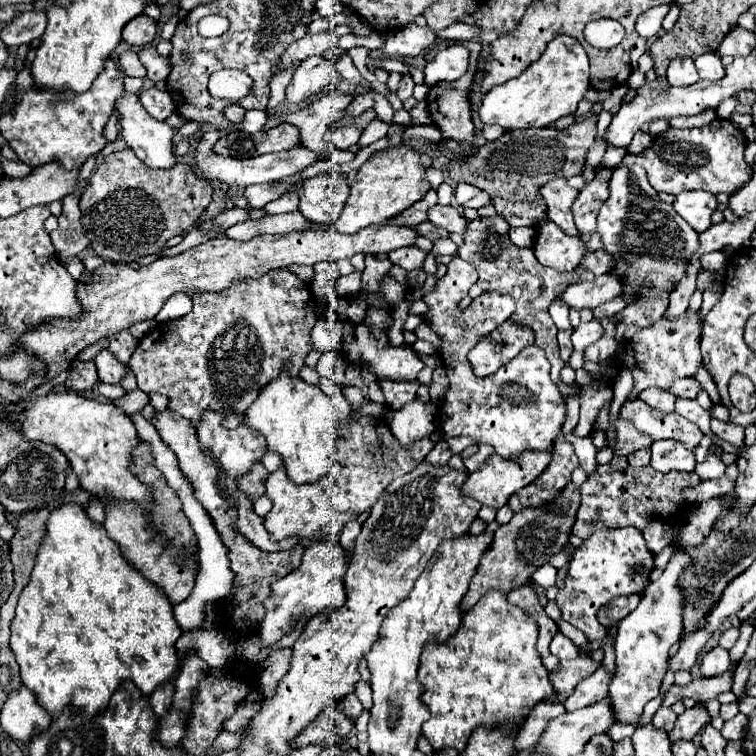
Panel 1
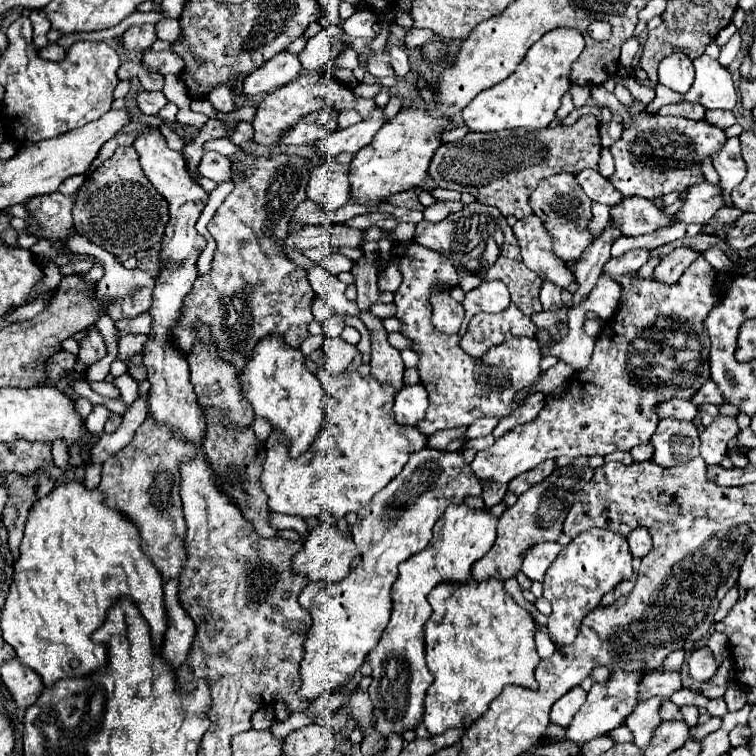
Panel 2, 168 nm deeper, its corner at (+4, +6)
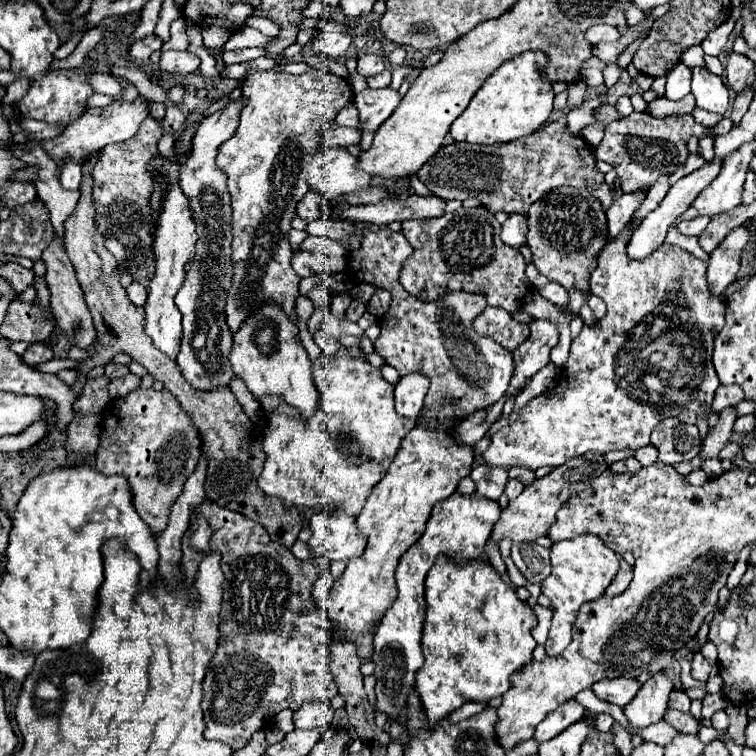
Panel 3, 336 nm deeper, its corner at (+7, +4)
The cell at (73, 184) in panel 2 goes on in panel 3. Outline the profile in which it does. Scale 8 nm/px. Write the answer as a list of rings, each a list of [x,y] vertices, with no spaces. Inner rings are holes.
[[[68,163],[68,167],[64,167],[64,171],[60,173],[60,185],[64,189],[78,189],[80,181],[82,181],[80,165],[78,163]]]

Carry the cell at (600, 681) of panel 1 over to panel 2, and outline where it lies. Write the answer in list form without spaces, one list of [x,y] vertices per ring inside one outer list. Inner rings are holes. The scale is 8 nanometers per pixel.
[[[581,687],[571,689],[571,693],[565,693],[553,707],[551,707],[551,723],[567,727],[571,723],[571,717],[581,709],[587,693]]]

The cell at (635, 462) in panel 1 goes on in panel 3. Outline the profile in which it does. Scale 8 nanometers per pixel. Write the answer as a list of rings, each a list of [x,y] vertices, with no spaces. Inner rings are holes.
[[[646,445],[646,447],[640,447],[634,457],[646,467],[646,465],[652,465],[656,459],[658,459],[658,451],[652,447],[652,445]]]

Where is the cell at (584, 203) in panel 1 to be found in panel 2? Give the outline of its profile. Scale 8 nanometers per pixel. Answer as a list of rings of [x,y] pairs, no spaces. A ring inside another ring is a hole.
[[[637,113],[631,115],[631,121],[623,127],[623,135],[617,143],[613,143],[613,147],[609,147],[609,151],[613,153],[615,159],[615,173],[611,177],[611,183],[617,187],[617,191],[621,191],[625,197],[663,197],[671,191],[683,191],[699,181],[703,181],[703,175],[699,173],[701,167],[701,159],[709,157],[711,153],[719,151],[721,145],[727,141],[723,129],[709,125],[707,121],[693,121],[693,119],[685,119],[685,117],[661,117],[661,115],[651,115],[651,113]]]

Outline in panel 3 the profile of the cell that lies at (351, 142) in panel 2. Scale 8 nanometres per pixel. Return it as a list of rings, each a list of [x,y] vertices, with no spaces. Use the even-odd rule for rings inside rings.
[[[366,89],[354,95],[354,105],[360,111],[360,133],[376,131],[398,107],[400,95],[392,89]]]

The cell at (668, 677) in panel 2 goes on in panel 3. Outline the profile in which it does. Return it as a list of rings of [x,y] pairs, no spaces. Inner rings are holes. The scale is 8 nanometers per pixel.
[[[620,677],[620,679],[604,679],[600,683],[594,683],[592,691],[596,691],[598,699],[614,703],[618,707],[624,707],[640,691],[640,681],[638,679],[624,679],[624,677]]]

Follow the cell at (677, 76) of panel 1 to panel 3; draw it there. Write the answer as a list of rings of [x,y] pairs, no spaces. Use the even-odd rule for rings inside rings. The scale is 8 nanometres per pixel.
[[[680,61],[676,63],[676,67],[672,71],[668,71],[666,75],[668,83],[666,83],[666,95],[672,101],[678,101],[682,97],[686,97],[690,93],[690,79],[692,79],[692,71]]]

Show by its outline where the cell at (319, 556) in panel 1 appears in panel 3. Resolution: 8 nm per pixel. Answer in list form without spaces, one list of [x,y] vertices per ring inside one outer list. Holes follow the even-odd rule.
[[[342,507],[325,508],[310,519],[312,537],[308,549],[312,557],[326,557],[330,561],[352,559],[364,553],[366,543],[356,531],[356,519],[346,515]]]

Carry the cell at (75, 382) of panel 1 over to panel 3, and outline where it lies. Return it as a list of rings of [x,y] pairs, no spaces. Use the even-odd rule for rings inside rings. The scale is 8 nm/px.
[[[36,343],[36,345],[32,345],[32,347],[22,355],[22,359],[24,359],[28,365],[34,367],[34,365],[40,365],[40,363],[46,363],[46,361],[54,359],[54,353],[52,353],[50,347],[44,347],[44,345]]]

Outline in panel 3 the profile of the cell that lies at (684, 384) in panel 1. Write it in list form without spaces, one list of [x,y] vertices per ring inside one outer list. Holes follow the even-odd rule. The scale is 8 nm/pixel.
[[[720,385],[720,387],[716,389],[714,401],[712,401],[712,411],[720,413],[720,411],[726,409],[726,407],[738,405],[742,399],[744,399],[744,393],[740,391],[740,387],[736,387],[736,385],[730,385],[730,387]]]

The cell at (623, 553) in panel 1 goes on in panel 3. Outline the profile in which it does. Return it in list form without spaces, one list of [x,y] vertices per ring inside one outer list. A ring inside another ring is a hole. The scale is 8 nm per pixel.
[[[580,535],[574,539],[564,539],[552,545],[552,573],[542,581],[542,593],[552,603],[552,627],[548,641],[544,643],[548,655],[560,655],[572,639],[572,627],[578,617],[578,609],[586,601],[600,599],[606,587],[612,583],[620,569],[620,557],[604,545],[598,535]]]

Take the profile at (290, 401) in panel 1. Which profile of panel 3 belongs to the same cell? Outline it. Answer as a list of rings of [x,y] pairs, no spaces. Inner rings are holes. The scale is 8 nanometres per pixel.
[[[264,303],[252,319],[246,319],[244,327],[234,335],[234,347],[230,351],[232,371],[246,383],[248,391],[260,399],[264,395],[282,397],[286,405],[296,407],[304,419],[312,417],[318,407],[318,389],[312,379],[312,363],[306,349],[300,343],[298,327],[276,307],[276,303]]]

